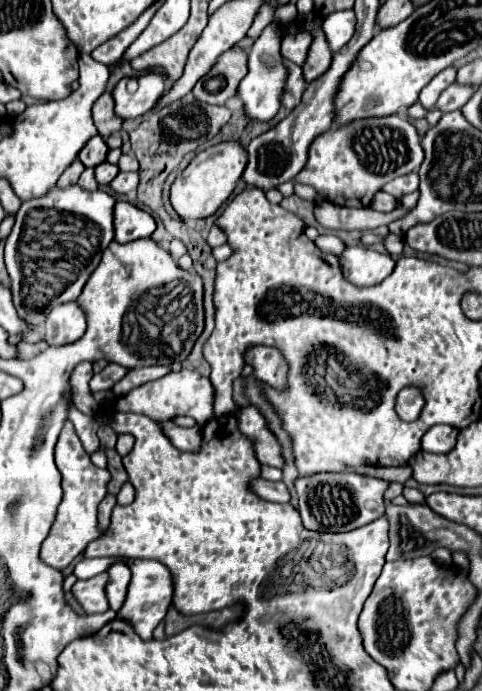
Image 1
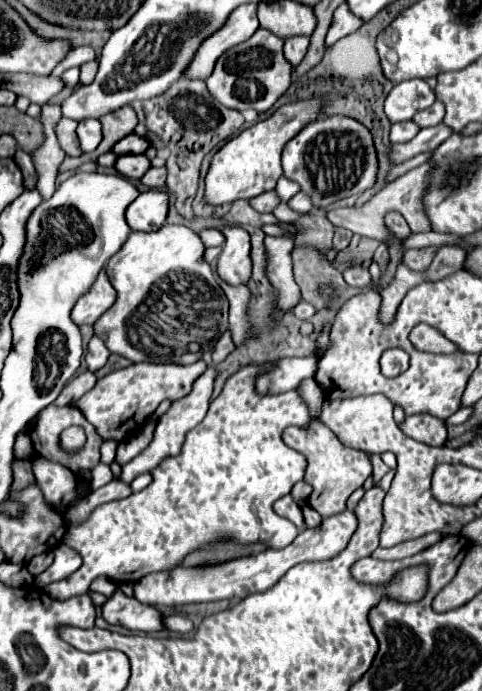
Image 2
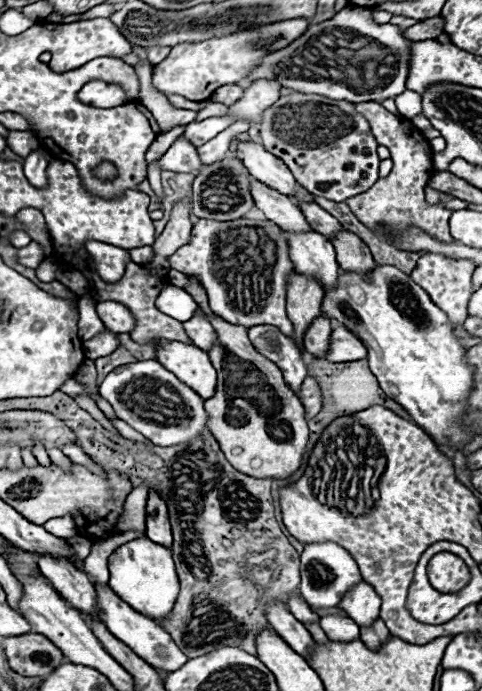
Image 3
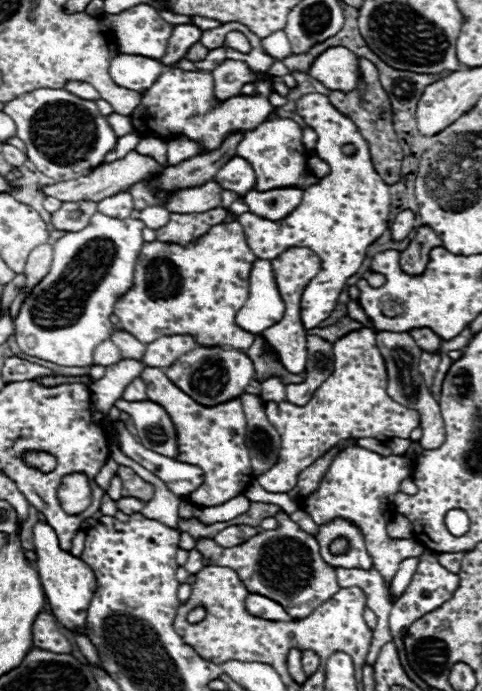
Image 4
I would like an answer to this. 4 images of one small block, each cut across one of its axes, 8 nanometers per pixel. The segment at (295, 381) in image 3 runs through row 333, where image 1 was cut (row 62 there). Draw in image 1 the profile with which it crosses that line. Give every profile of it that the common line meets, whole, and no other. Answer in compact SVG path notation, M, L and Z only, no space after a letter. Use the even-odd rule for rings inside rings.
M274 22L270 28L262 32L262 36L254 42L250 54L248 54L248 74L242 78L236 96L244 102L244 116L250 120L268 122L276 116L280 108L280 96L286 80L286 68L282 64L280 56L280 26Z

